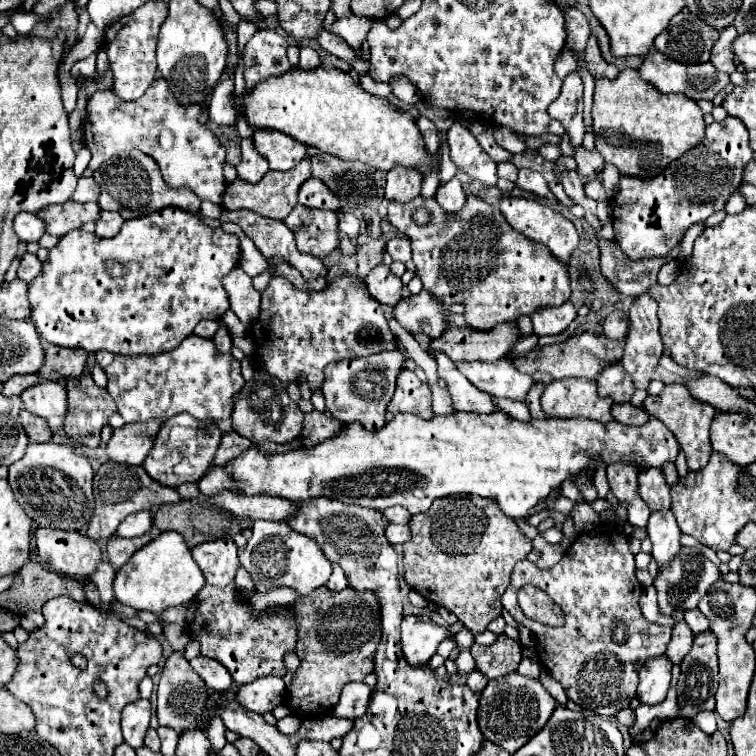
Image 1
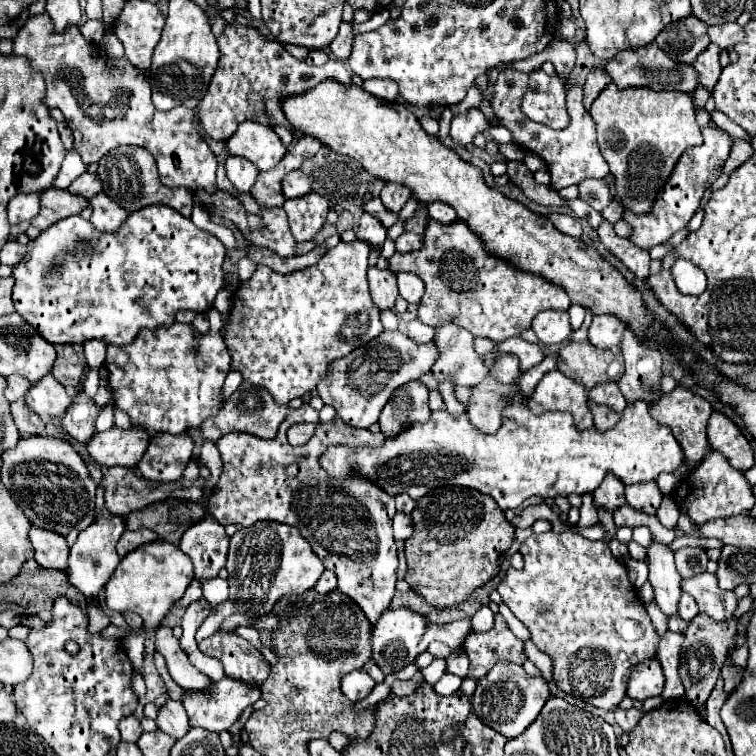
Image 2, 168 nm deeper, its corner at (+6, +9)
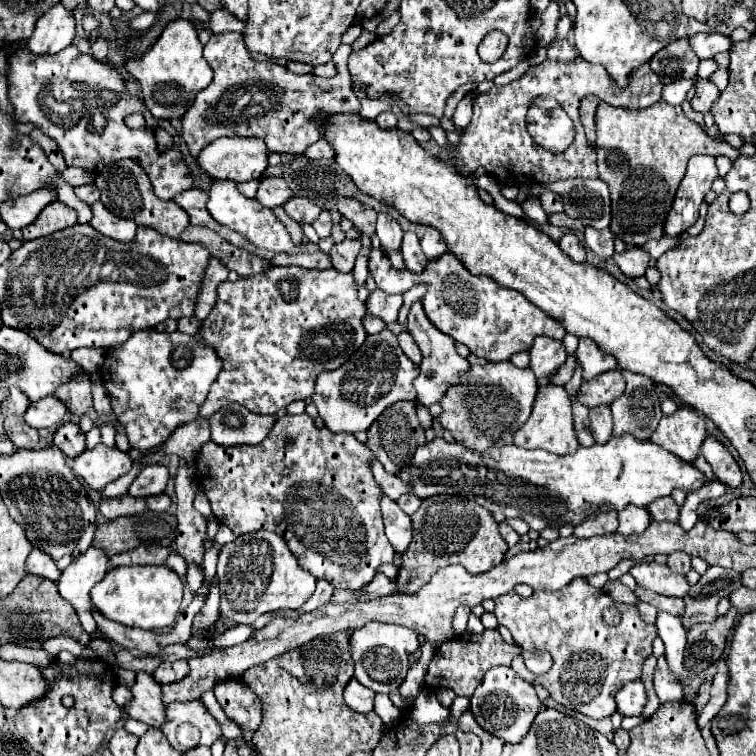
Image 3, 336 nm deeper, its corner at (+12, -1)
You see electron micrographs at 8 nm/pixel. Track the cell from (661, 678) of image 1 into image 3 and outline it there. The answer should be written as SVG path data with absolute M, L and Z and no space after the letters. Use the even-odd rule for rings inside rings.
M640 680L628 682L616 694L616 708L622 716L640 716L644 704L646 704L646 690Z

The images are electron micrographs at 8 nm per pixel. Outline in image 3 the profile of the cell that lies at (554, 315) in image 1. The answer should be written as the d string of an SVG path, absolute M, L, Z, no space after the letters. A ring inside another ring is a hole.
M538 336L530 348L530 368L534 370L536 378L544 382L546 378L554 376L558 368L566 362L566 350L562 342L556 342L546 336Z

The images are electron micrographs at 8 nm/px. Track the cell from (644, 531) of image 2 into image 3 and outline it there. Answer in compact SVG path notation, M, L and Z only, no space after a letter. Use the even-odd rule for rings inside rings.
M642 562L630 568L630 574L634 576L636 584L640 588L664 594L664 596L686 596L690 592L690 586L686 582L686 576L676 576L670 572L666 564L656 564L656 562Z

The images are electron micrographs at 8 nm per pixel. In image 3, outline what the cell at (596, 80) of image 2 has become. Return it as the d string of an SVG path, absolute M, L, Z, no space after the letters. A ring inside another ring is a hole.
M588 96L580 104L580 118L582 118L582 124L586 128L586 138L588 138L590 146L596 146L596 122L594 122L594 116L596 116L598 102L600 100L596 96Z

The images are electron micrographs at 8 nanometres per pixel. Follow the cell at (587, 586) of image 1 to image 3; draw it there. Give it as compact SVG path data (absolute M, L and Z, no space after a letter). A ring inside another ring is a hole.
M586 578L572 580L572 584L562 590L534 591L530 598L522 598L516 592L504 594L496 600L494 614L498 622L510 630L520 648L548 650L554 660L550 672L534 678L534 674L526 670L524 660L516 658L512 660L514 672L532 684L534 680L536 684L542 684L550 692L550 698L562 706L596 720L608 718L616 712L614 694L626 682L640 678L642 664L652 654L652 642L658 636L656 626L646 624L636 606L614 604L606 592L592 588ZM608 606L616 606L622 614L618 626L602 622L602 610Z

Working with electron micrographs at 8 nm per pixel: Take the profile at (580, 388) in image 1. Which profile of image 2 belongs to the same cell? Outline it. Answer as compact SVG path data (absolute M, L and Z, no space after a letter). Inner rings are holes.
M560 370L548 372L538 382L538 386L526 406L534 414L542 414L548 410L568 410L568 412L572 412L574 422L580 430L590 428L594 424L586 388L582 384L574 382L572 378L566 378Z

